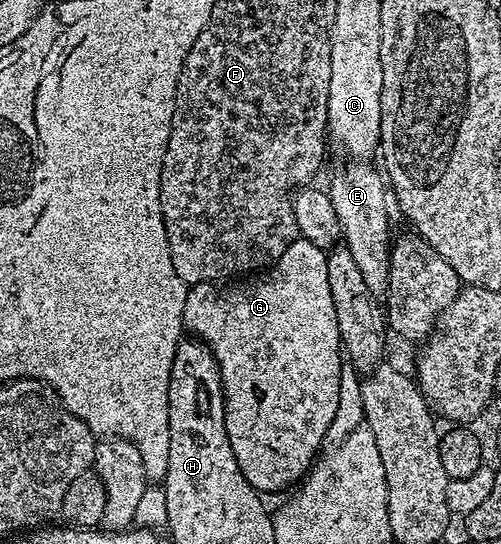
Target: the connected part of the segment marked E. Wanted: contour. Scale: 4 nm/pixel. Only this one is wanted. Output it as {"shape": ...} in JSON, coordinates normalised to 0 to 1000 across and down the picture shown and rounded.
{"shape":[[[705,298],[699,309],[677,316],[661,331],[657,358],[665,371],[669,403],[681,417],[681,441],[705,467],[705,482],[713,482],[737,533],[758,548],[770,546],[776,526],[776,489],[780,487],[780,404],[772,399],[772,368],[764,362],[768,331],[745,311],[721,298]]]}

